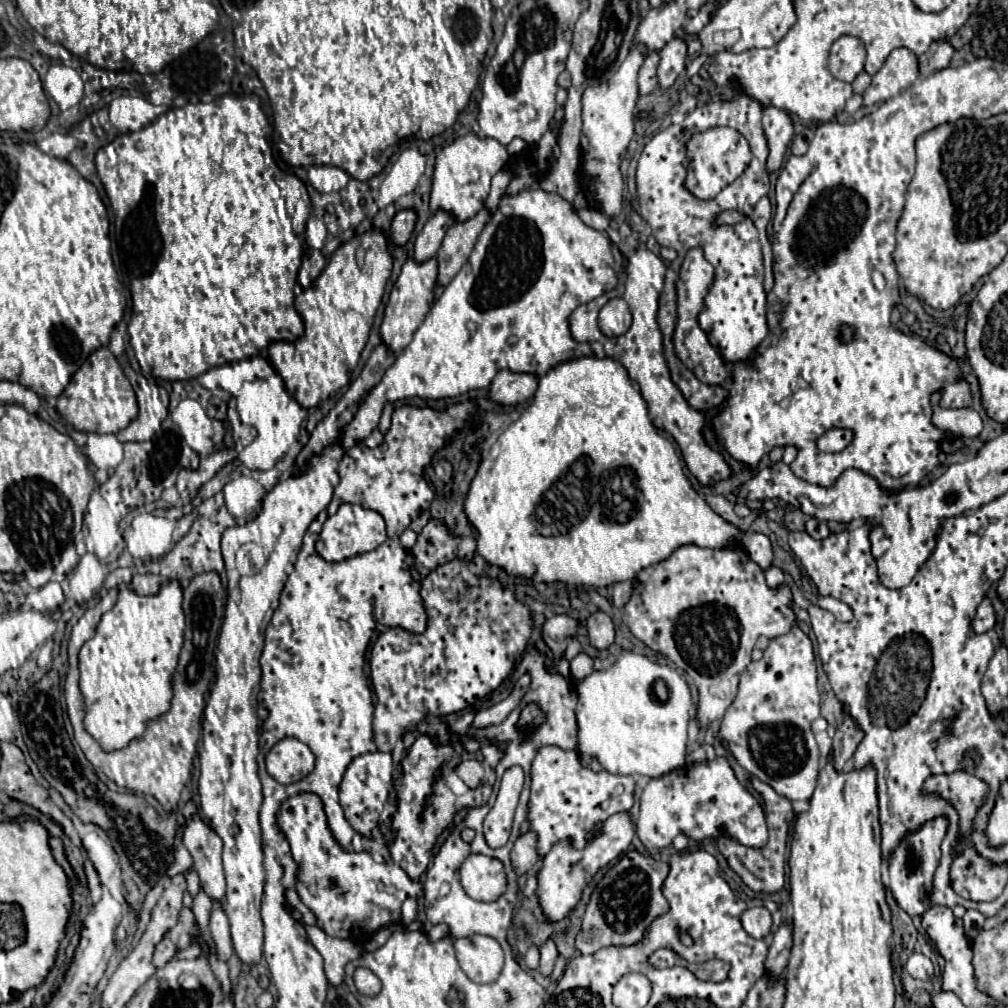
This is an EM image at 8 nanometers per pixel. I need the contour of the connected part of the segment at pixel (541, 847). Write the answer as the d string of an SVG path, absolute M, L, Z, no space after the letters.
M541 747L531 765L531 799L527 819L531 831L537 833L537 851L545 857L559 841L571 841L573 847L583 849L587 843L601 835L607 817L631 811L635 803L635 779L631 775L611 775L607 771L593 773L581 765L579 753L561 747Z

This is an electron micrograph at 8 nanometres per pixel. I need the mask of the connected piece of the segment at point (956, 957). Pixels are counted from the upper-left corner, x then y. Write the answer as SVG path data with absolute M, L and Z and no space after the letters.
M933 905L931 911L927 911L927 915L923 915L923 927L929 935L929 939L935 943L937 951L945 957L945 969L943 969L943 989L945 991L953 991L955 995L959 995L959 999L969 1007L981 1007L981 1005L995 1005L991 997L983 995L981 991L977 991L975 987L975 977L973 977L973 965L971 965L971 943L963 931L963 921L957 919L953 915L953 911L949 907L941 907L941 905Z

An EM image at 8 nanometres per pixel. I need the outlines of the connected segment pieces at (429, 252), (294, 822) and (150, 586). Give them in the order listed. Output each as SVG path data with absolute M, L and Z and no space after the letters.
M437 211L435 215L429 217L423 231L415 239L413 259L417 263L423 263L423 261L429 261L431 257L435 257L435 253L441 247L443 237L445 237L445 233L449 229L449 223L453 223L453 217L447 215L445 211Z
M315 793L289 797L277 813L277 825L285 833L299 867L295 889L317 917L319 929L331 937L347 937L363 945L385 925L401 921L401 905L407 899L405 885L411 883L407 873L395 863L377 863L365 851L345 851L333 837L323 801Z
M149 573L149 575L135 575L133 581L129 583L129 587L131 587L133 591L139 591L139 595L151 595L151 593L159 591L159 587L161 587L163 583L167 583L167 579Z

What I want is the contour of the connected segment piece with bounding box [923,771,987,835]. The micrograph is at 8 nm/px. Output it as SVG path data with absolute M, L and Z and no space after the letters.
M965 771L929 777L923 785L923 791L937 791L941 797L949 799L953 807L963 807L959 815L961 815L961 831L965 835L969 835L971 831L971 819L975 817L979 803L983 803L983 795L987 795L987 787L983 787L983 783L975 779L975 775L969 775Z

